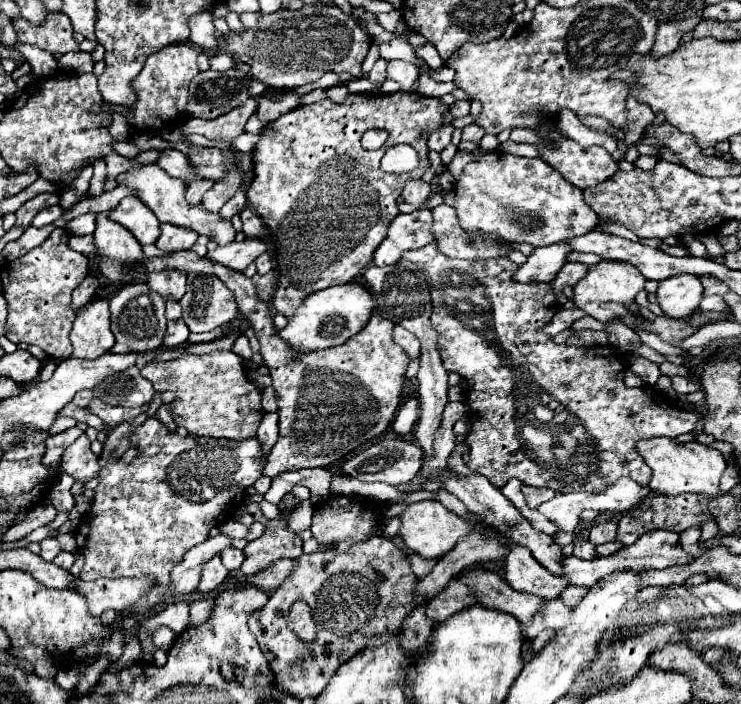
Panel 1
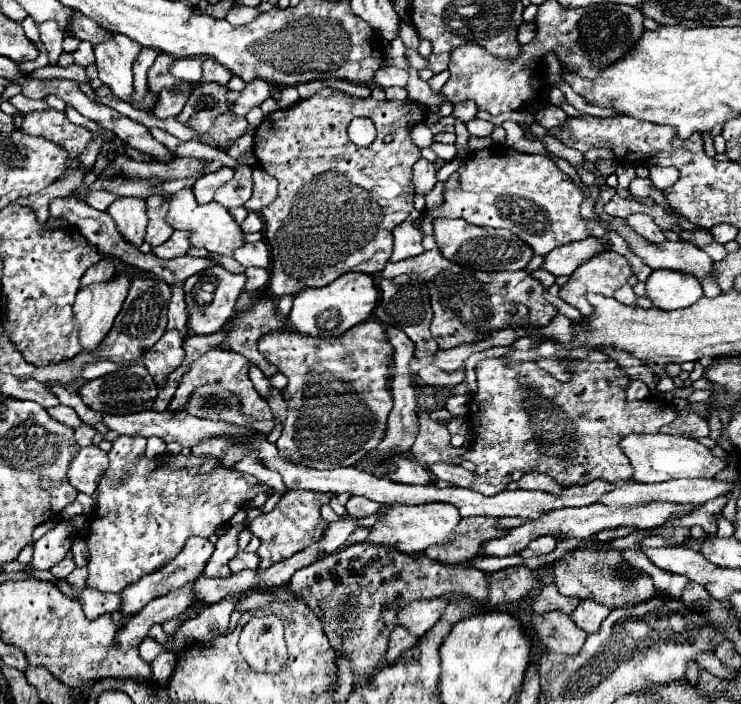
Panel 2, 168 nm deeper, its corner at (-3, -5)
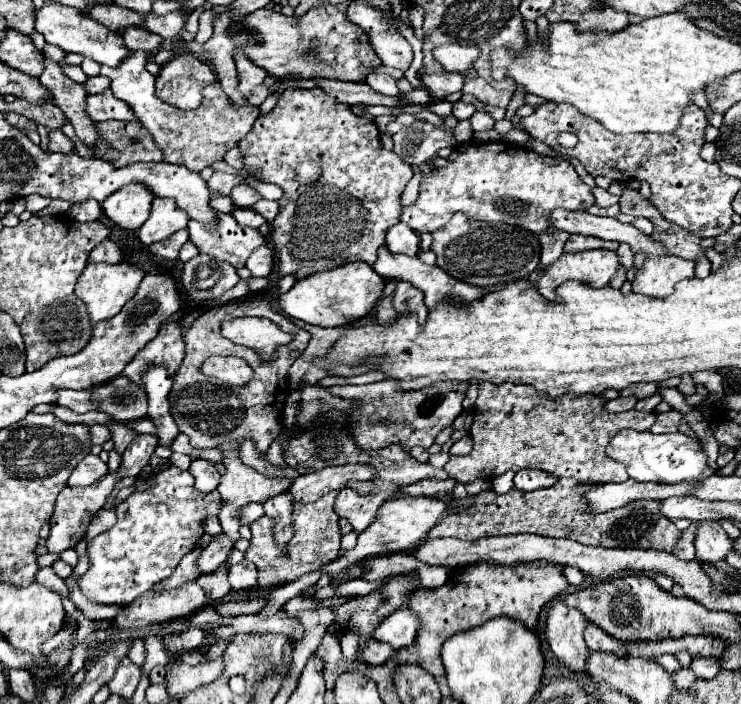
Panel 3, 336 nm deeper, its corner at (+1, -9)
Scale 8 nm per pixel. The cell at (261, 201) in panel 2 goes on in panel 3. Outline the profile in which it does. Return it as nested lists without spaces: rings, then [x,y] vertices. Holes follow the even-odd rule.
[[[260,199],[258,203],[252,205],[252,209],[256,213],[260,213],[268,223],[274,219],[274,215],[278,213],[278,201],[268,201],[268,199]]]

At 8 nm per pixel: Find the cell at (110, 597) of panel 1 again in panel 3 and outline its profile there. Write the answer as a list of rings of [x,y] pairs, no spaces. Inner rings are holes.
[[[224,533],[216,535],[212,539],[212,543],[196,559],[196,565],[198,565],[200,573],[214,571],[214,567],[218,567],[228,557],[228,553],[230,553],[230,539],[226,539]]]

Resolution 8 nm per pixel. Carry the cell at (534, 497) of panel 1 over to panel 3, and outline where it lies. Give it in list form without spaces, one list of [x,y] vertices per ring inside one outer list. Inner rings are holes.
[[[534,469],[518,471],[514,477],[514,487],[520,491],[546,489],[546,487],[552,487],[554,483],[556,483],[556,479],[552,475],[546,475],[544,471],[534,471]]]

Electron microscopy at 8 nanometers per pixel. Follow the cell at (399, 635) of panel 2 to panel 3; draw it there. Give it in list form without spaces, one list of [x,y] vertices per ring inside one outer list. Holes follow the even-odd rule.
[[[370,641],[368,645],[366,645],[366,649],[362,651],[362,659],[366,661],[366,663],[370,663],[370,665],[382,665],[382,663],[386,663],[392,655],[394,655],[394,647],[392,645],[388,645],[388,643],[382,643],[382,641]]]

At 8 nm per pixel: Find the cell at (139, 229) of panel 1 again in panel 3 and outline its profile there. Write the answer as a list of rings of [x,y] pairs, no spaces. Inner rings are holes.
[[[154,199],[152,211],[142,229],[138,231],[138,237],[144,245],[152,245],[158,241],[164,241],[172,233],[184,229],[188,223],[188,215],[184,211],[178,211],[174,199]]]

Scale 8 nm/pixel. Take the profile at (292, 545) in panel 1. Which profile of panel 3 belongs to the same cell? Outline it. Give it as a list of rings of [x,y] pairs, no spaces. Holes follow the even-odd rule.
[[[330,491],[322,495],[318,501],[312,503],[294,503],[292,505],[292,529],[294,537],[280,547],[274,537],[274,519],[262,517],[250,525],[252,539],[250,547],[246,551],[246,559],[252,561],[258,567],[258,585],[260,587],[272,587],[272,585],[284,585],[290,581],[296,581],[298,577],[312,573],[332,561],[340,551],[340,529],[338,529],[338,515],[334,511],[338,491]]]

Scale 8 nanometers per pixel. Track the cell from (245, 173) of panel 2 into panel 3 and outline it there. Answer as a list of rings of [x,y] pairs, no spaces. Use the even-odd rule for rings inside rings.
[[[246,183],[236,185],[236,187],[232,189],[230,197],[232,197],[234,207],[242,207],[242,209],[244,209],[244,207],[252,207],[252,205],[260,199],[260,195],[256,193],[256,189],[252,189],[252,187],[246,185]]]

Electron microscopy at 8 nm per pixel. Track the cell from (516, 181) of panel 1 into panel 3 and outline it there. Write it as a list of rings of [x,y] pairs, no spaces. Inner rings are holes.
[[[464,143],[448,157],[448,167],[436,169],[420,185],[418,201],[402,209],[402,219],[416,233],[436,233],[456,211],[486,223],[522,227],[532,235],[556,231],[550,215],[554,209],[586,211],[594,205],[592,189],[576,175],[574,167],[556,157],[542,157],[512,143]]]

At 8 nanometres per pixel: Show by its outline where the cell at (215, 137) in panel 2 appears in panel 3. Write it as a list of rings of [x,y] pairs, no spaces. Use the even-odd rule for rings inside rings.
[[[134,51],[126,55],[118,67],[102,65],[100,75],[110,79],[110,89],[114,97],[128,103],[138,121],[150,131],[156,145],[164,151],[166,163],[176,163],[192,171],[202,171],[214,161],[222,161],[224,155],[248,135],[256,117],[260,115],[258,107],[230,107],[228,97],[218,83],[204,89],[204,99],[198,109],[184,113],[172,105],[166,105],[154,95],[156,77],[146,71],[146,61],[148,55],[144,51]]]

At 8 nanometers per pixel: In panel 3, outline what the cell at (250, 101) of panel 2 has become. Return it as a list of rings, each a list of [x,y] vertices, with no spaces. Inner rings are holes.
[[[238,55],[236,71],[238,71],[238,91],[242,93],[242,97],[248,97],[252,89],[264,83],[266,79],[266,71],[262,71],[260,67],[254,67],[254,63],[250,63],[244,55]]]

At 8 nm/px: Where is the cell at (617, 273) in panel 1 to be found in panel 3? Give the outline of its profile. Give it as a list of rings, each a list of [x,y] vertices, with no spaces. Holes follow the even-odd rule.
[[[580,251],[574,255],[562,255],[554,265],[544,267],[544,275],[538,281],[538,293],[558,303],[556,289],[566,281],[580,281],[590,287],[606,287],[620,267],[618,255],[614,251]]]

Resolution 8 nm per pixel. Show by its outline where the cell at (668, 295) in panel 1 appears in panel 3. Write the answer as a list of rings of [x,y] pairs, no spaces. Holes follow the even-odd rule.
[[[670,255],[670,259],[660,259],[658,263],[644,263],[632,281],[632,291],[654,299],[666,299],[682,279],[694,279],[694,263]]]

